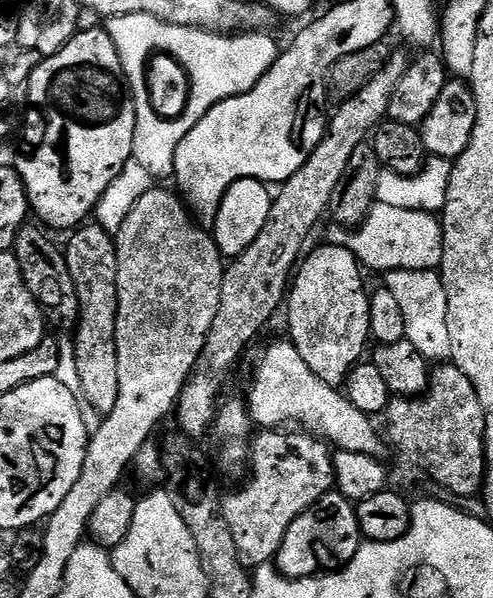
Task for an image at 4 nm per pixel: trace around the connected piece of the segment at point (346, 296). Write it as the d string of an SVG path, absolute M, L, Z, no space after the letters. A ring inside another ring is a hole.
M323 245L317 251L309 250L303 256L298 270L290 283L286 296L286 312L288 311L288 331L290 341L302 353L302 361L314 373L314 377L322 377L326 385L340 389L347 384L348 374L356 368L356 364L365 358L370 344L370 298L369 288L364 288L364 279L360 263L355 253L347 245Z

